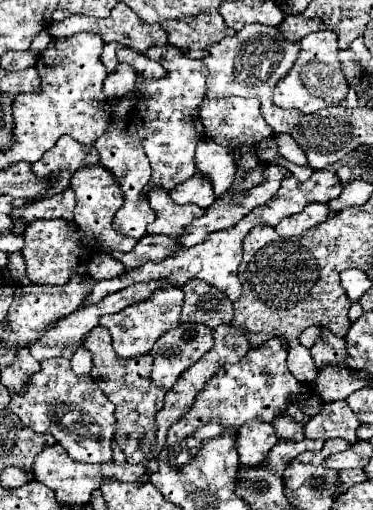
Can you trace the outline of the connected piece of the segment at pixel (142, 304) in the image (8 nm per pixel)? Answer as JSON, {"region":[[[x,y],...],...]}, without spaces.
{"region":[[[164,287],[154,291],[148,299],[132,303],[114,315],[102,317],[100,325],[104,325],[112,335],[114,351],[120,357],[136,357],[148,353],[158,337],[162,337],[168,329],[180,325],[180,311],[184,305],[184,291],[180,287]]]}

